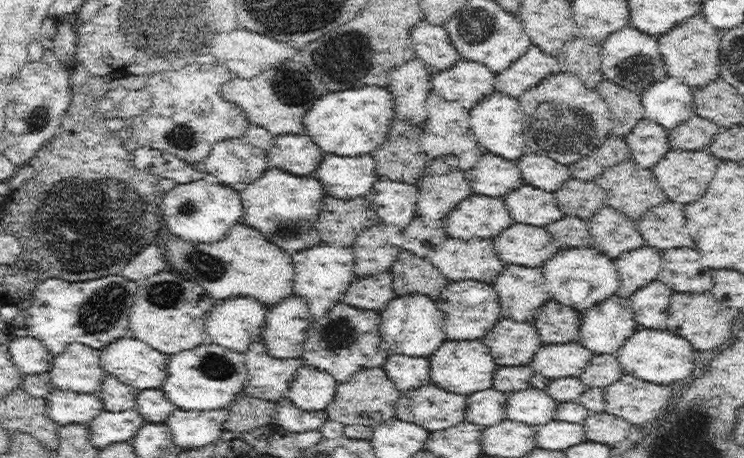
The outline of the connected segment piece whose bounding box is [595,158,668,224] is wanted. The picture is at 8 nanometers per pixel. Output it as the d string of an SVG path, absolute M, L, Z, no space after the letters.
M633 158L622 165L608 168L601 176L598 176L595 182L606 191L606 195L608 195L607 205L627 215L627 218L635 224L636 220L639 221L652 208L668 202L666 194L662 194L662 190L656 184L652 169L639 167Z

